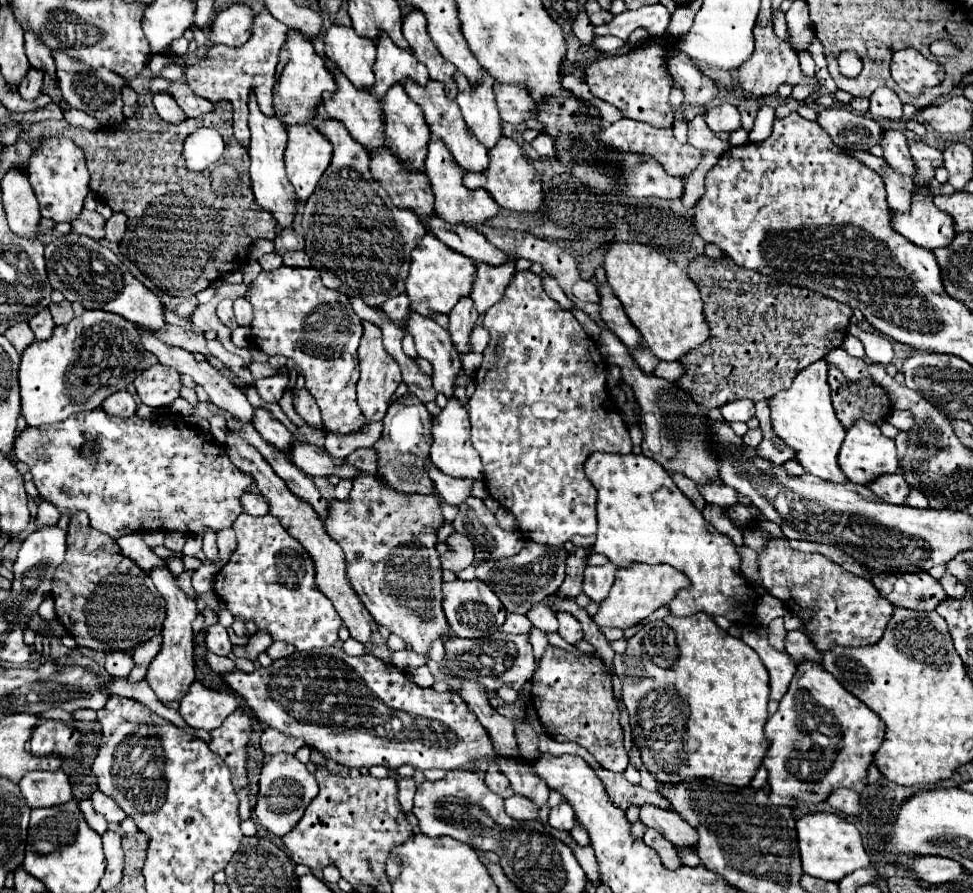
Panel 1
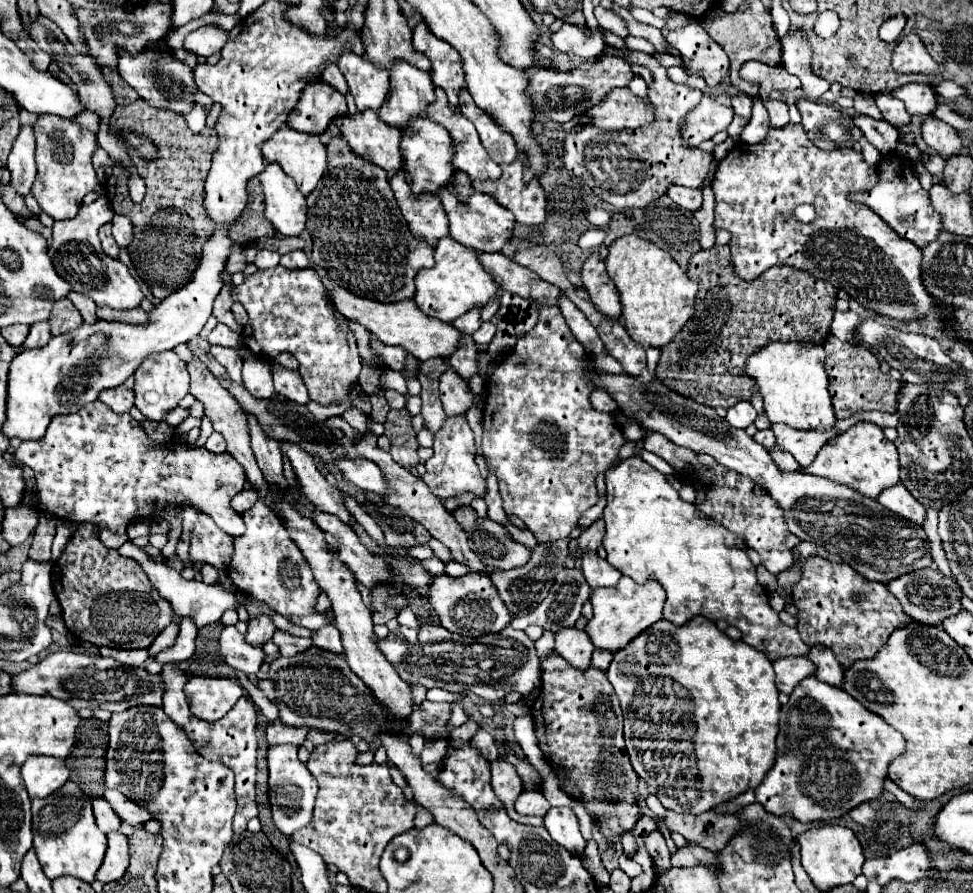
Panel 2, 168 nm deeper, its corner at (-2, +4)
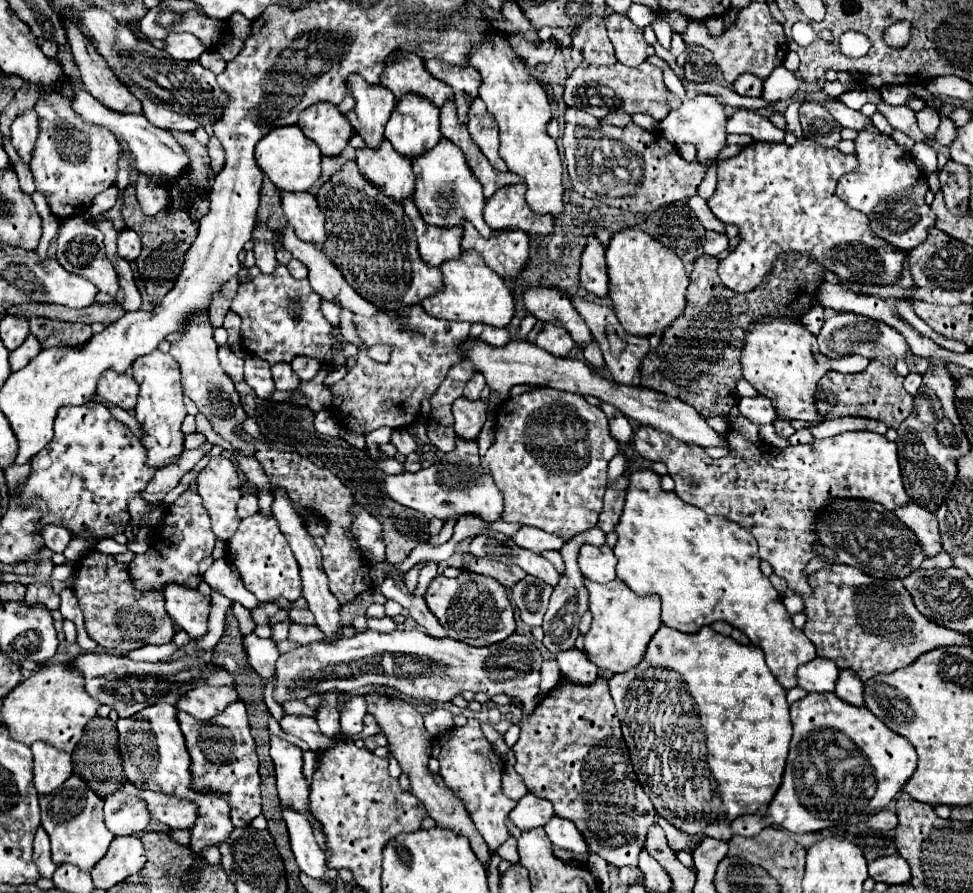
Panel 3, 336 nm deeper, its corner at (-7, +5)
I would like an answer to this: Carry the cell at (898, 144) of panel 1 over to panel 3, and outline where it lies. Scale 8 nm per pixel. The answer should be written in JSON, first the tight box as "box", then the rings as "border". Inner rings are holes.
{"box":[824,100,872,130],"border":[[[828,100],[824,102],[824,106],[828,108],[828,112],[832,112],[832,116],[844,126],[844,128],[854,128],[854,130],[864,130],[868,128],[868,124],[872,124],[872,120],[868,116],[864,116],[860,110],[852,110],[846,104],[842,104],[840,100]]]}

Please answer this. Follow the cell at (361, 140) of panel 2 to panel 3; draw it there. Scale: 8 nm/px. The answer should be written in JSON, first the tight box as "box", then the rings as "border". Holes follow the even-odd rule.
{"box":[356,140,412,200],"border":[[[382,140],[378,148],[358,148],[356,164],[360,168],[360,174],[378,188],[382,188],[386,196],[394,196],[394,200],[412,198],[412,160],[396,152],[388,140]]]}

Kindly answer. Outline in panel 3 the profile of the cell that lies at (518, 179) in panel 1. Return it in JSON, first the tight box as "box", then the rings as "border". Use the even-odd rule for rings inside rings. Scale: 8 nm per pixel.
{"box":[484,184,552,234],"border":[[[526,184],[502,186],[486,200],[484,220],[492,230],[518,228],[528,234],[550,234],[552,214],[536,214],[524,200]]]}

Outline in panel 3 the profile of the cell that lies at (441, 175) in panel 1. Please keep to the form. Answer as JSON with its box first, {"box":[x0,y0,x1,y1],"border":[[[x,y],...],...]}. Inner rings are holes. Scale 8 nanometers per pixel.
{"box":[462,222,528,278],"border":[[[464,222],[462,248],[478,252],[502,278],[516,278],[528,262],[528,234],[524,230],[500,230],[484,238],[472,228],[472,222]]]}

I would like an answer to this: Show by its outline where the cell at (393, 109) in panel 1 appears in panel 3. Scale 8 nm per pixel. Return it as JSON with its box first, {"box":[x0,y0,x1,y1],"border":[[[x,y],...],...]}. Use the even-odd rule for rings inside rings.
{"box":[412,138,492,236],"border":[[[442,138],[432,150],[416,156],[412,160],[412,168],[416,174],[416,188],[414,188],[414,204],[418,206],[422,218],[434,226],[462,226],[464,220],[470,220],[474,228],[482,236],[490,236],[492,228],[482,218],[484,208],[484,194],[480,182],[468,168],[464,152],[452,144],[450,140]]]}

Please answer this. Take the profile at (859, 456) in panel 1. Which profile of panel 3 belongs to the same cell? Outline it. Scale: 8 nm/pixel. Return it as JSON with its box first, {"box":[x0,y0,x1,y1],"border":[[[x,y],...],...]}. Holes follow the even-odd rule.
{"box":[634,414,908,594],"border":[[[734,414],[732,424],[728,430],[728,440],[732,448],[736,448],[736,456],[724,456],[720,460],[712,460],[700,446],[684,444],[676,440],[674,436],[656,432],[654,428],[640,428],[634,434],[634,448],[638,444],[638,454],[652,462],[664,462],[668,466],[668,474],[676,482],[676,494],[692,504],[702,508],[706,514],[724,516],[742,528],[748,528],[752,536],[758,542],[760,558],[770,562],[774,568],[774,574],[782,576],[790,590],[796,594],[808,594],[808,582],[802,576],[804,566],[810,562],[810,558],[816,556],[812,550],[812,542],[816,542],[816,536],[812,536],[812,516],[816,516],[818,510],[824,508],[824,504],[830,498],[866,498],[880,502],[884,508],[894,510],[900,504],[908,502],[908,494],[904,490],[900,464],[898,464],[898,452],[896,444],[890,442],[882,434],[874,432],[844,432],[834,438],[826,440],[814,440],[804,446],[788,446],[788,448],[776,448],[760,440],[758,426],[744,420],[744,416]]]}

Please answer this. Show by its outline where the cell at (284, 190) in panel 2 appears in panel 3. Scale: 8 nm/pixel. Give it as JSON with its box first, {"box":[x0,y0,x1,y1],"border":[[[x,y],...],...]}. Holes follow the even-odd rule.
{"box":[280,192,326,244],"border":[[[280,192],[282,210],[286,222],[292,224],[296,236],[306,242],[322,244],[326,230],[324,230],[324,216],[318,210],[318,202],[310,192]]]}

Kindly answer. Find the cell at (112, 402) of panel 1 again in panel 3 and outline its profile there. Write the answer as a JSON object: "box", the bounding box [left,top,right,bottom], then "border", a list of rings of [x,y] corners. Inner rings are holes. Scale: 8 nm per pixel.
{"box":[96,372,138,410],"border":[[[106,372],[98,380],[98,390],[96,394],[104,398],[106,402],[112,402],[114,406],[120,406],[124,410],[130,410],[136,406],[138,398],[138,384],[134,378],[126,374],[116,374],[116,372]]]}

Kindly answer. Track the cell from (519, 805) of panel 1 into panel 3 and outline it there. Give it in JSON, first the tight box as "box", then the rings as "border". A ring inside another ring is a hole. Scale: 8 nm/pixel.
{"box":[510,792,554,830],"border":[[[530,792],[524,798],[520,798],[516,808],[510,812],[510,820],[518,830],[532,830],[536,826],[544,826],[552,816],[554,816],[552,802],[536,798]]]}

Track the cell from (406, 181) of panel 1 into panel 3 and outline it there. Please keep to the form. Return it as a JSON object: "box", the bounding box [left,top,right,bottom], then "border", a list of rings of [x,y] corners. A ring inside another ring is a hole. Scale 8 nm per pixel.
{"box":[404,198,462,266],"border":[[[408,198],[404,200],[404,212],[414,224],[416,238],[418,238],[418,252],[424,262],[432,266],[440,266],[444,260],[460,256],[460,240],[462,240],[462,228],[438,228],[422,220],[418,208]]]}

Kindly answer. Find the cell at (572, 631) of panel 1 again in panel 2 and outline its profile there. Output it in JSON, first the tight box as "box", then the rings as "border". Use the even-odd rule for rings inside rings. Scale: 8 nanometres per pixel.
{"box":[555,627,595,669],"border":[[[575,627],[559,629],[559,633],[555,635],[555,651],[575,669],[589,669],[593,649],[595,647],[591,645],[587,633]]]}

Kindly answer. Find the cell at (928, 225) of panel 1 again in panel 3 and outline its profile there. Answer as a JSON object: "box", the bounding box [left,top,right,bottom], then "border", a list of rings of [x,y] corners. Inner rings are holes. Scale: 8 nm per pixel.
{"box":[836,126,936,250],"border":[[[874,126],[860,130],[854,142],[860,168],[854,174],[840,178],[836,194],[850,208],[868,214],[872,232],[876,232],[876,236],[902,250],[920,246],[928,238],[928,228],[932,228],[936,222],[936,214],[924,202],[924,194],[928,192],[926,176],[918,170],[908,150],[898,146],[892,136],[880,134]]]}

